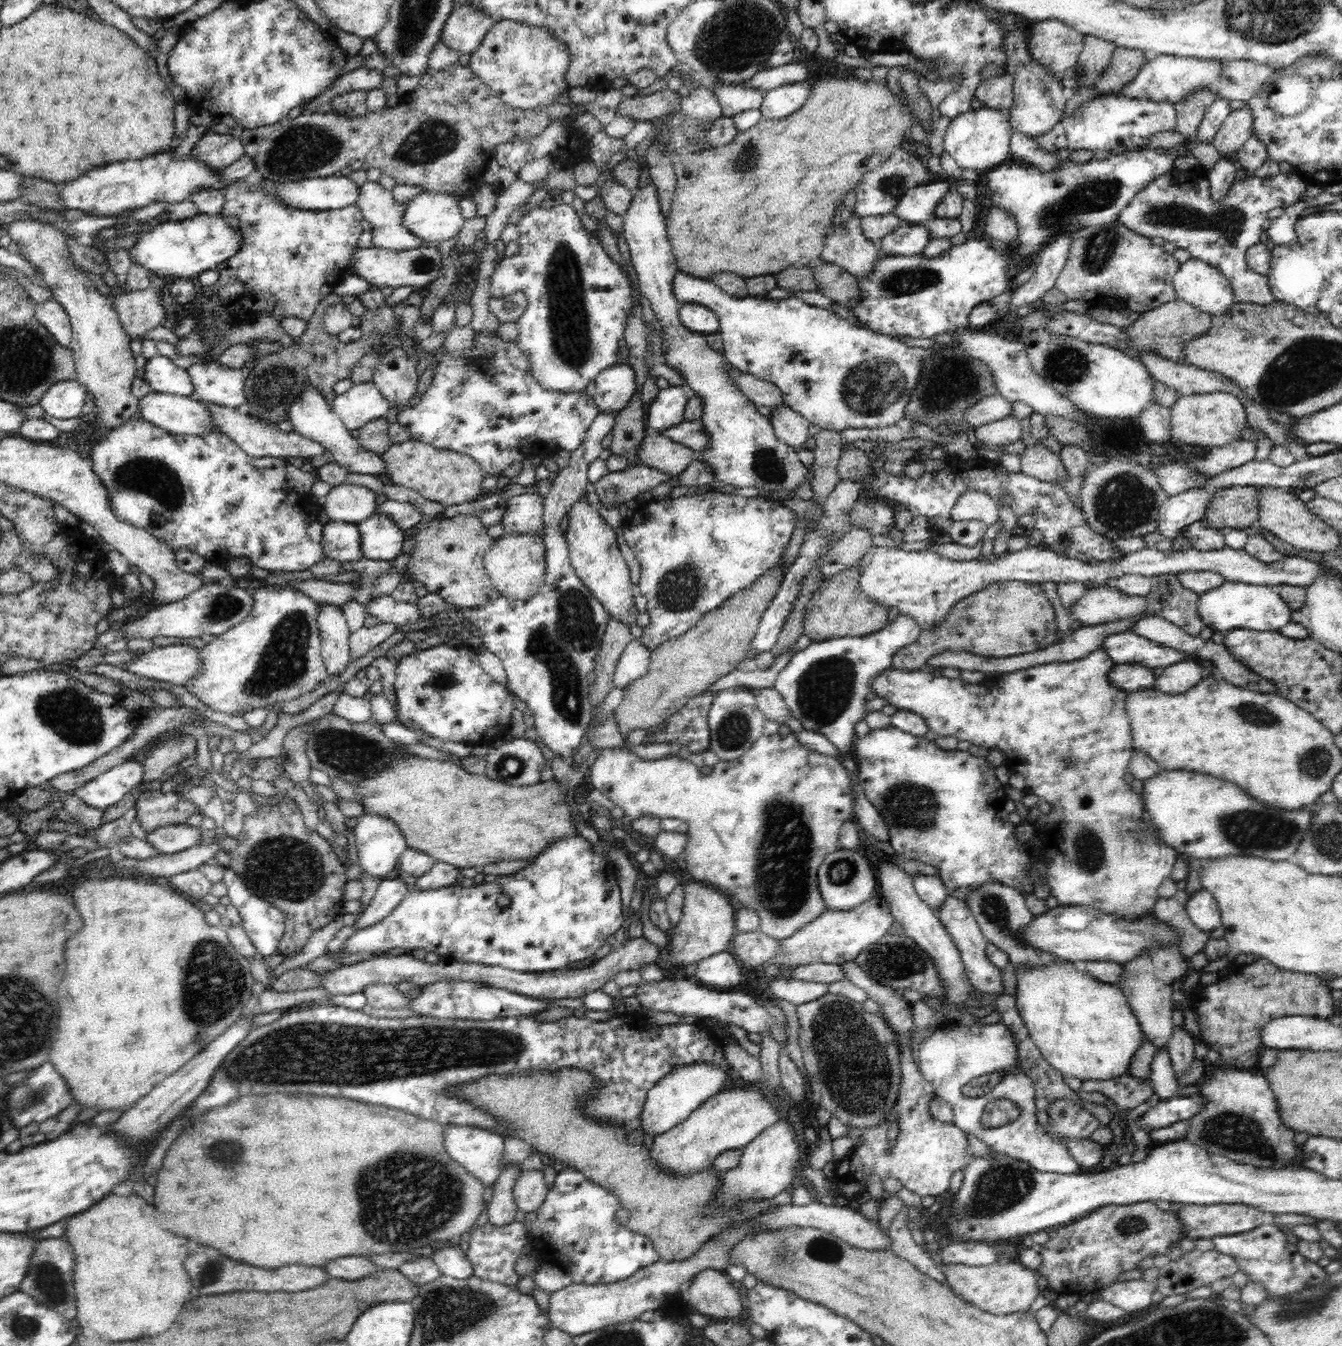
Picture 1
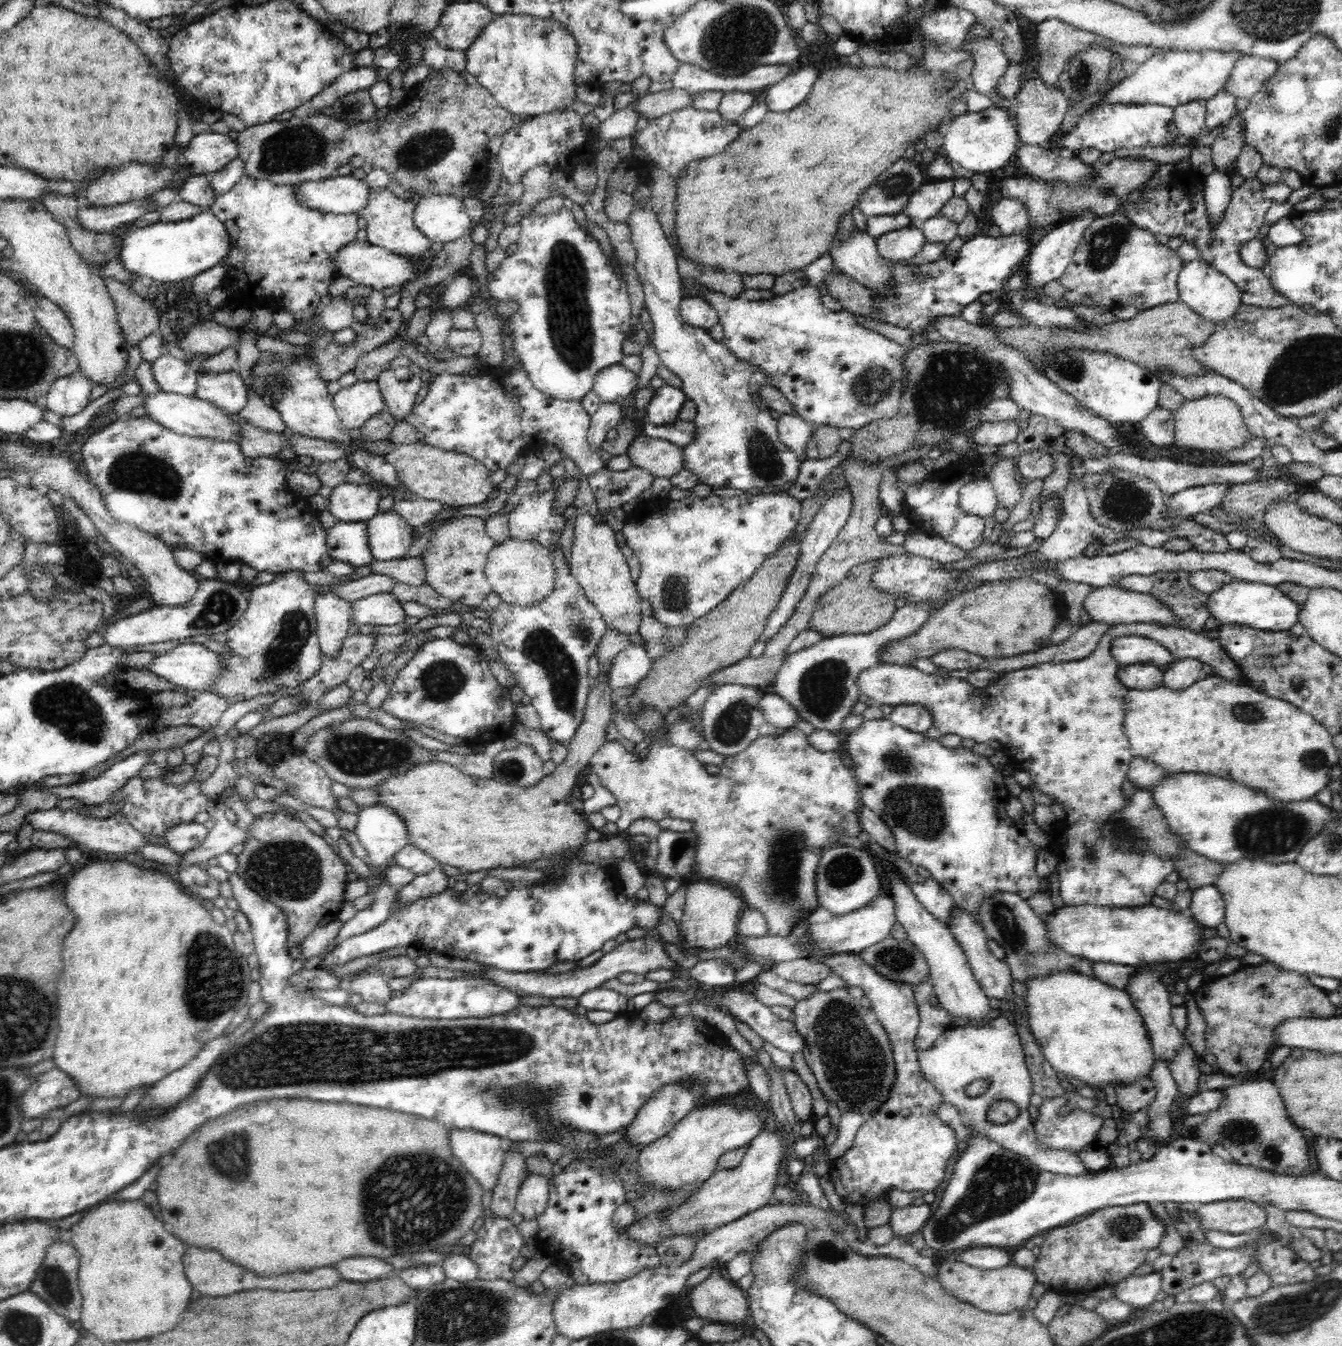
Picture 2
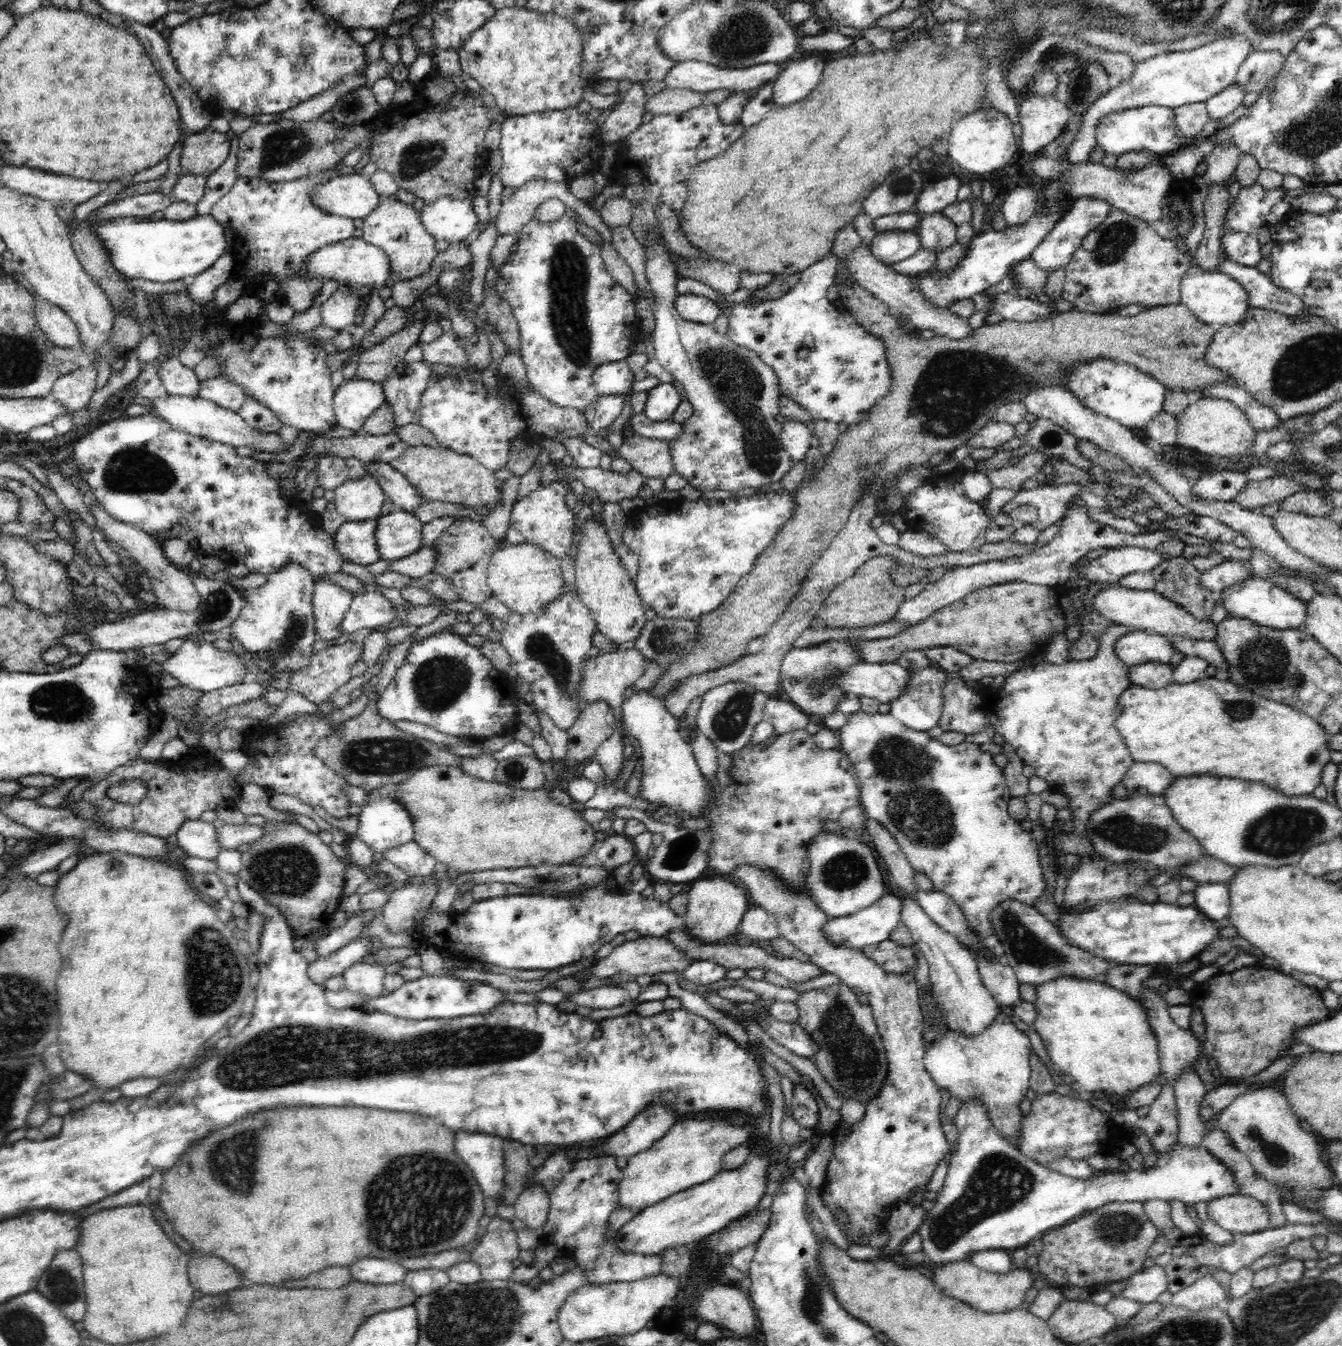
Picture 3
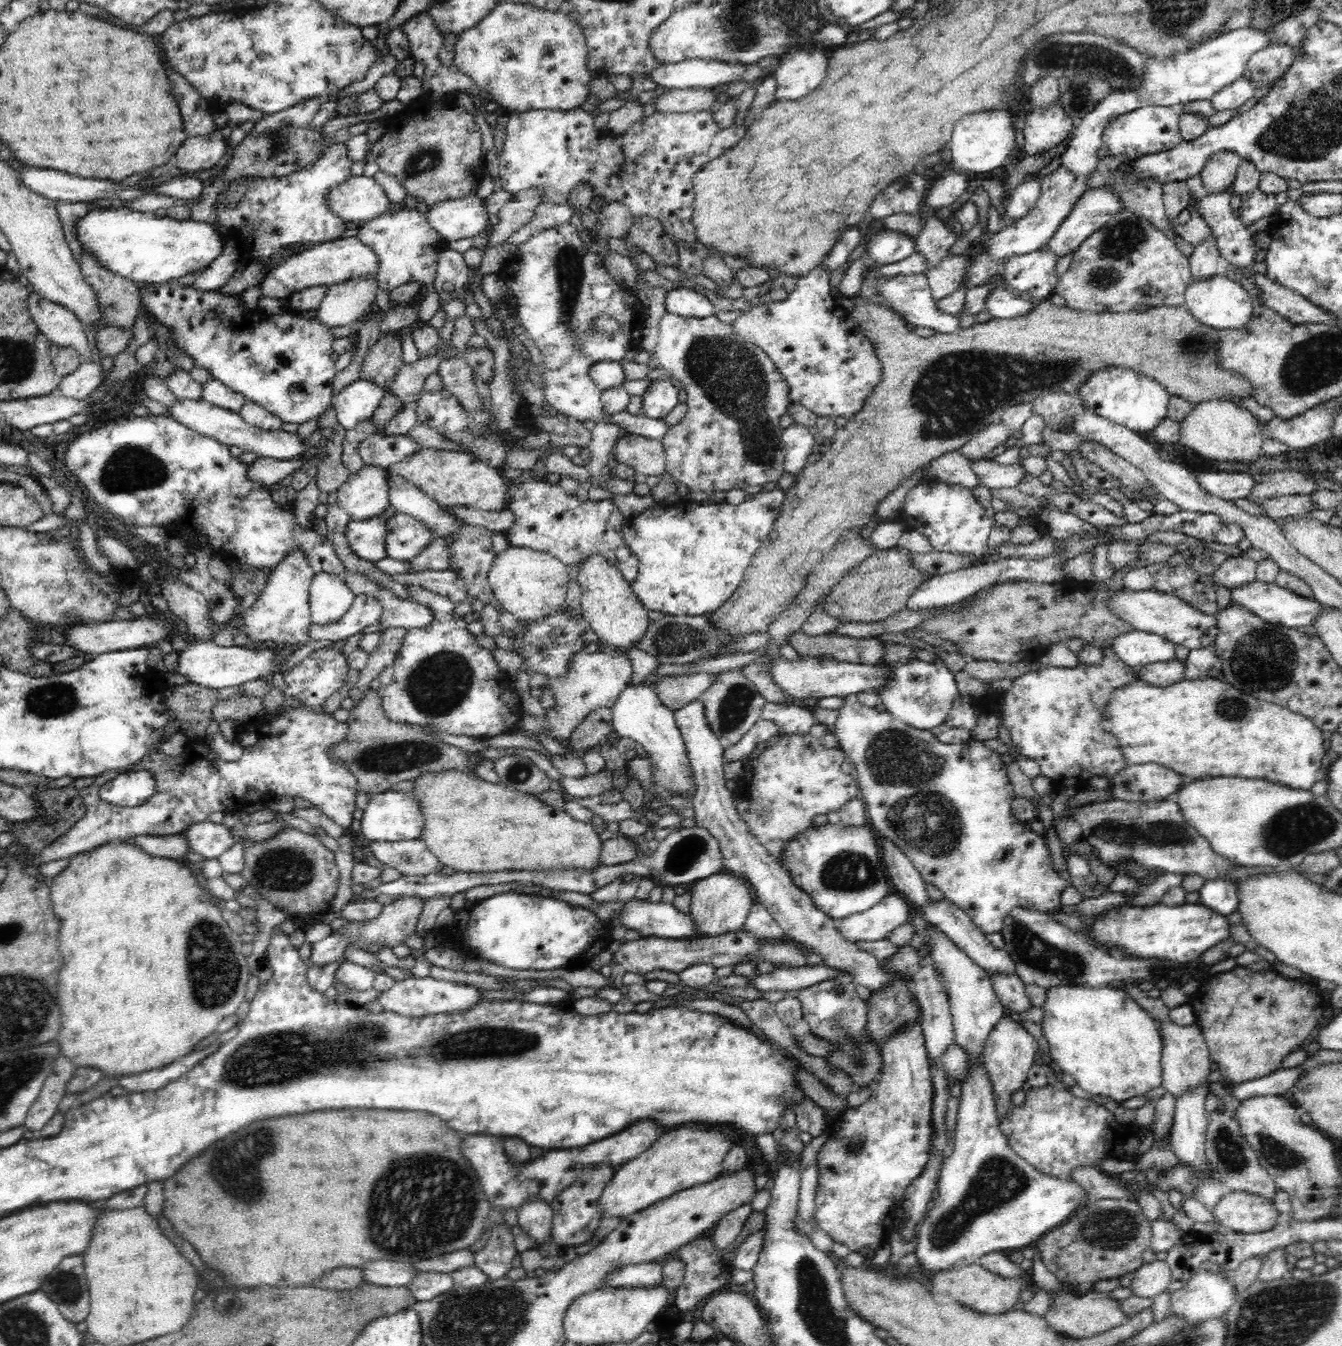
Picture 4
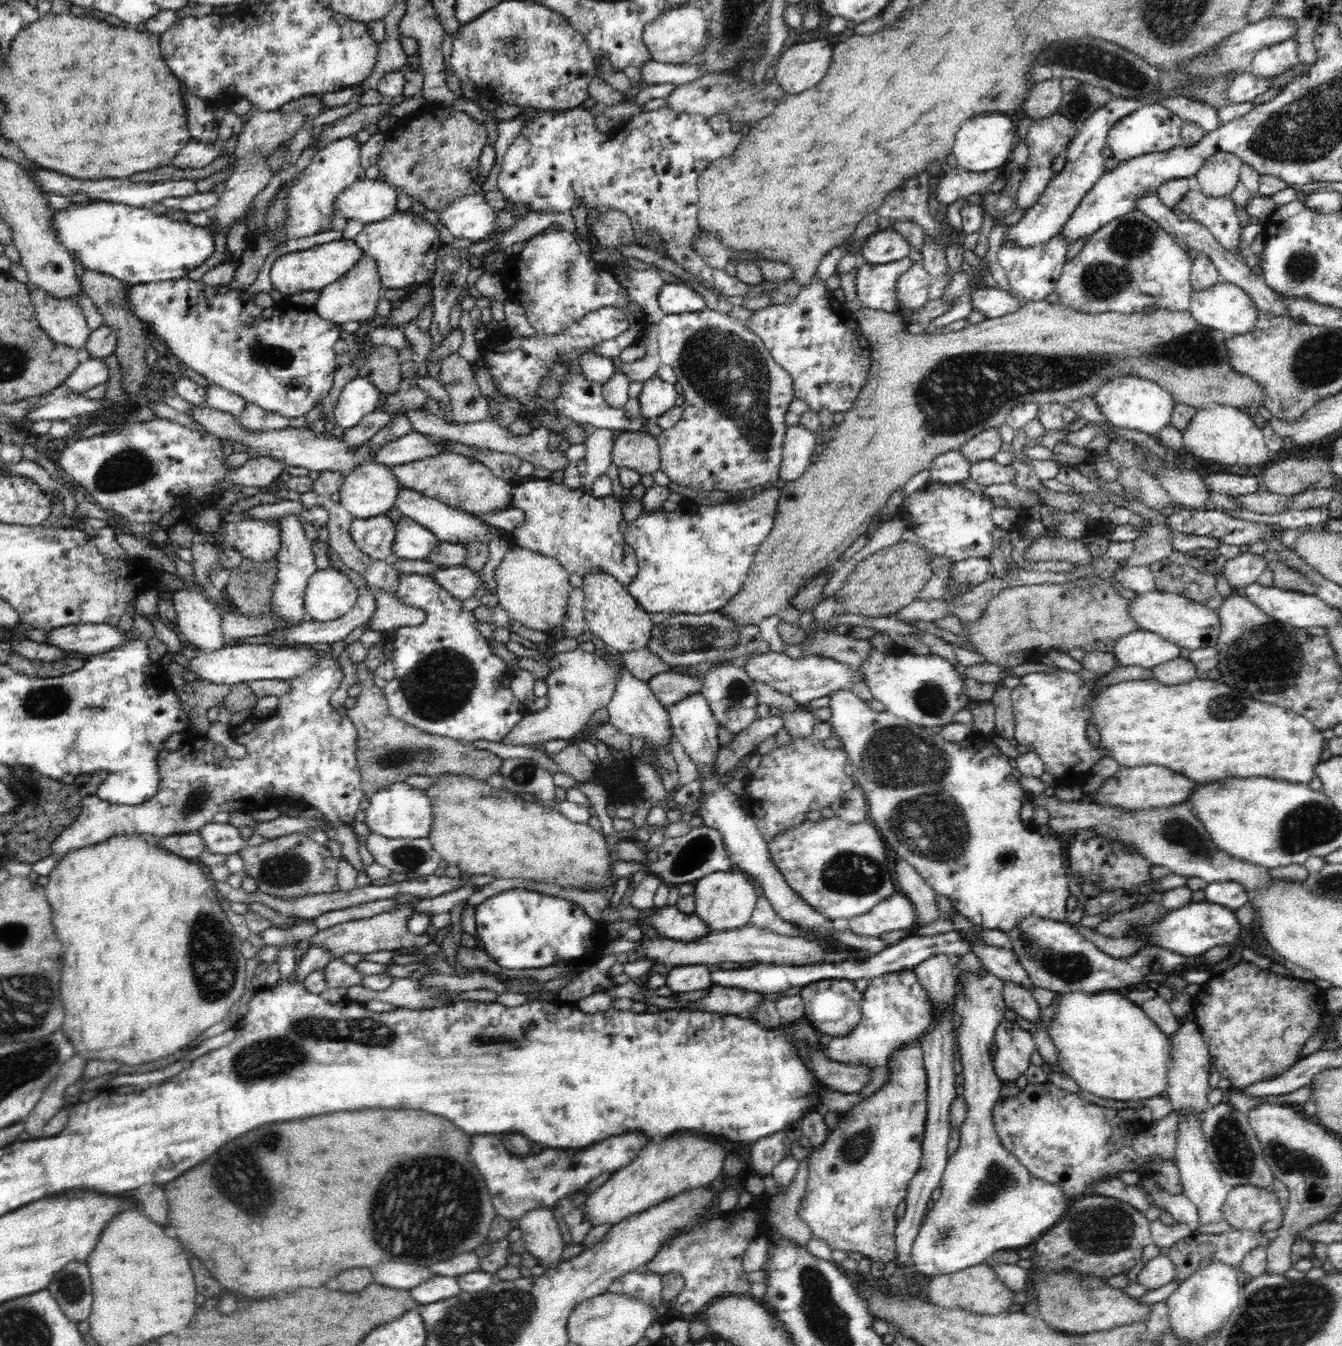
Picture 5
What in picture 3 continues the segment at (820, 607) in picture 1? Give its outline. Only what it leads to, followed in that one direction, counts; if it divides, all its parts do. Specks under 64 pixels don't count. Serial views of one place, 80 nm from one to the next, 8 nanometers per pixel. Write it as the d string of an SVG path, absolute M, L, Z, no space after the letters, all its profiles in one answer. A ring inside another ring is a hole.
M878 555L870 558L864 564L861 564L848 578L845 578L840 584L837 584L825 598L821 609L818 610L816 618L821 618L825 626L834 628L866 628L866 626L874 626L893 620L900 605L905 601L904 592L906 586L894 586L890 582L890 570L894 570L894 566L898 566L898 559L890 555Z

